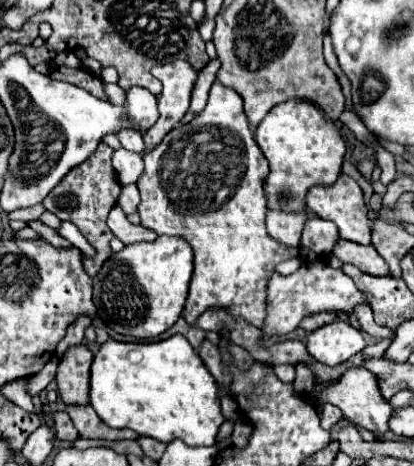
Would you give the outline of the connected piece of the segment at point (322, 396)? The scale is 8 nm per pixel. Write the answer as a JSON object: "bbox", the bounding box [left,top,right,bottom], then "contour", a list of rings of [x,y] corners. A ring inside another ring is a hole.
{"bbox":[306,367,392,439],"contour":[[[350,367],[336,385],[332,385],[332,387],[328,387],[324,391],[312,389],[310,395],[306,395],[306,399],[308,399],[308,403],[312,399],[312,403],[318,403],[318,405],[328,401],[328,403],[340,407],[344,417],[348,417],[356,425],[366,427],[374,435],[374,439],[380,439],[390,429],[388,419],[392,417],[392,407],[388,405],[388,401],[382,399],[380,391],[378,391],[378,385],[374,385],[374,383],[376,383],[376,379],[374,379],[374,375],[370,371],[366,371],[362,367]]]}

